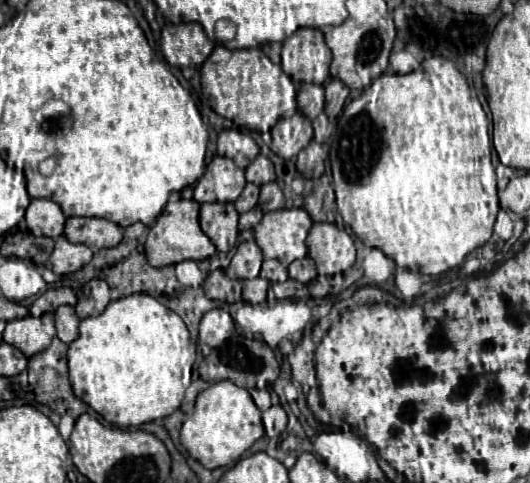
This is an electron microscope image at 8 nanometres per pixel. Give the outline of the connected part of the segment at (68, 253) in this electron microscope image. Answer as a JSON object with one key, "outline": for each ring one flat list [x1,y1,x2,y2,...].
{"outline":[[63,235,55,241,55,249,49,259,49,267,57,275,71,275,91,261,93,253,83,243,71,243]]}

